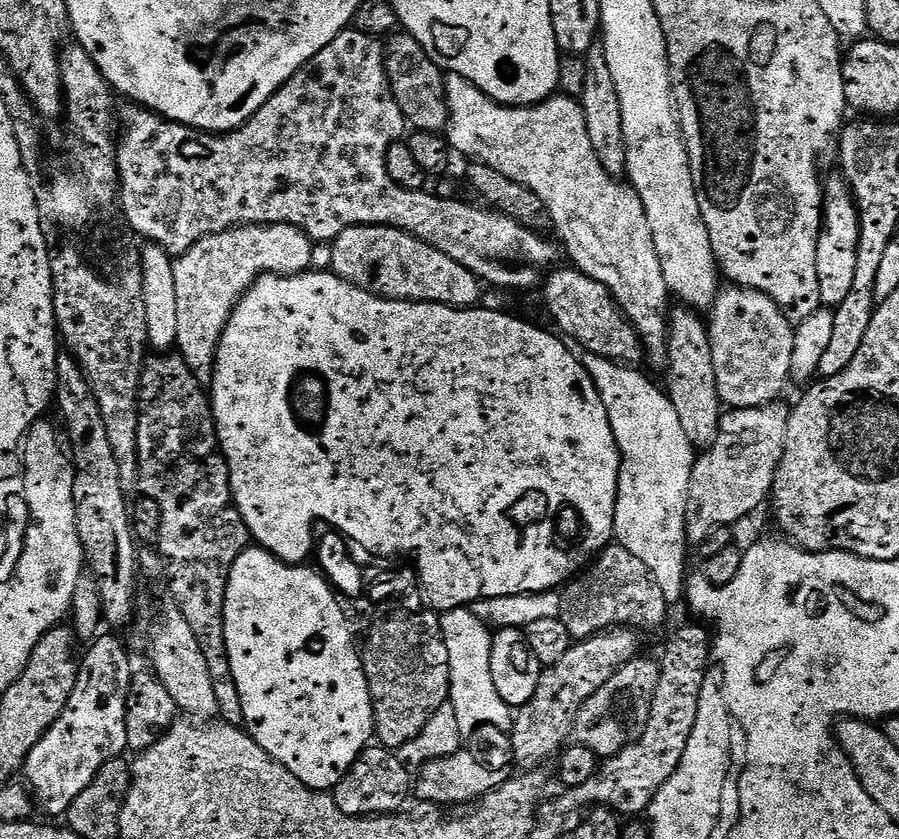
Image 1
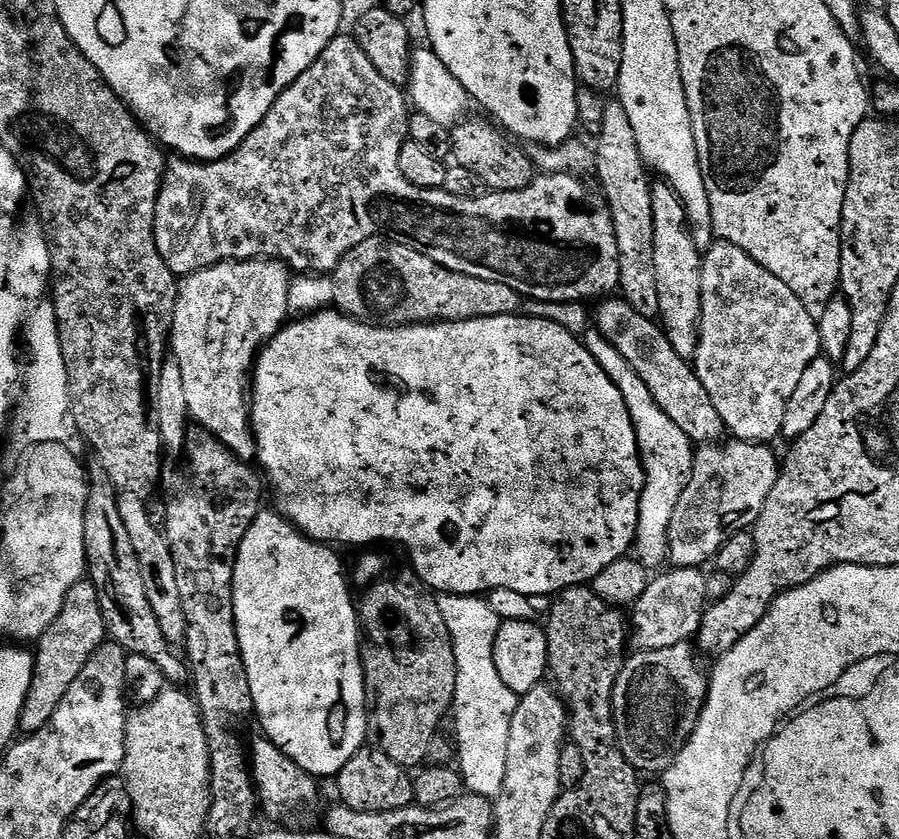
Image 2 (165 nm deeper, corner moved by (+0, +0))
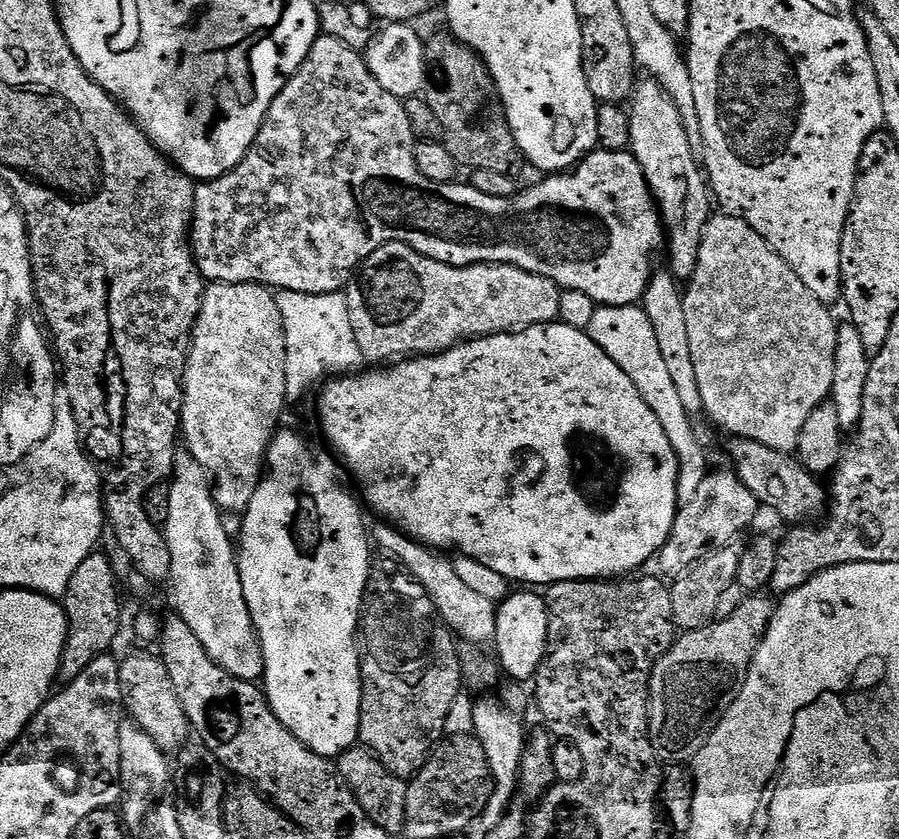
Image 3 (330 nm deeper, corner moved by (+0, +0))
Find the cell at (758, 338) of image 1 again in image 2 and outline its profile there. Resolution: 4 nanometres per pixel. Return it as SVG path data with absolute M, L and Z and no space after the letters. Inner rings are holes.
M723 242L713 243L712 247L702 256L702 314L700 315L700 341L696 347L694 357L694 367L702 386L706 386L706 394L710 394L710 402L714 402L714 410L722 414L722 422L725 429L737 440L751 440L753 442L772 442L775 436L779 437L782 433L782 418L786 418L786 406L790 402L790 394L794 394L794 389L798 387L798 381L801 380L802 374L806 374L806 366L814 362L821 355L820 335L816 325L817 317L811 316L808 308L782 282L782 278L774 278L761 264L754 262L746 250L742 250L733 244Z

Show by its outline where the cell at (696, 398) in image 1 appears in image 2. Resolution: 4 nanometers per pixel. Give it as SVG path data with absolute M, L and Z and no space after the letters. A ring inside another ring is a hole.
M656 182L652 185L652 209L654 210L654 278L658 282L658 306L660 307L659 323L662 325L666 338L670 338L670 346L678 350L678 354L683 360L691 361L696 355L696 347L700 341L700 315L702 314L702 254L696 248L696 243L692 237L692 229L688 226L688 215L684 209L684 204L678 198L678 194L670 185L663 182Z

